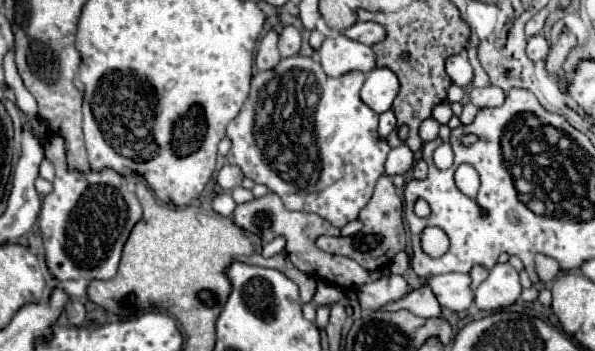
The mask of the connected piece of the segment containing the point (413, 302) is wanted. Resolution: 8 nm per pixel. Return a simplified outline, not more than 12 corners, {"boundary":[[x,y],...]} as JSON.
{"boundary":[[428,286],[388,302],[386,312],[408,310],[420,318],[442,318]]}

